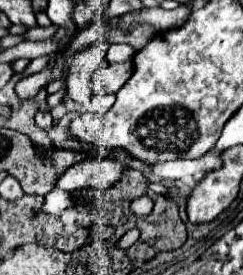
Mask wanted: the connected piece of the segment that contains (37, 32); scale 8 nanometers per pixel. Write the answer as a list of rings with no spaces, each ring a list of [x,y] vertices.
[[[51,24],[46,28],[37,26],[26,31],[23,38],[25,41],[43,41],[51,38],[57,31],[57,28],[59,28],[59,26],[56,26],[55,24]]]

